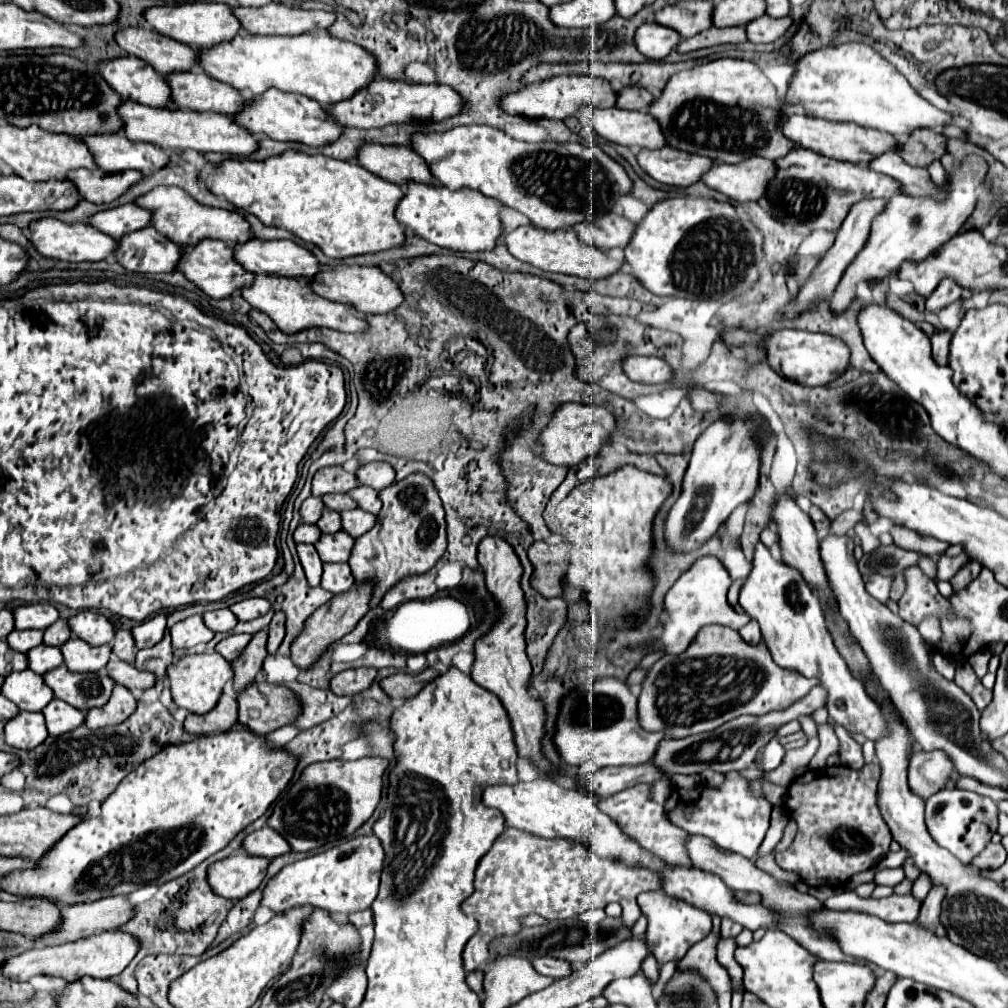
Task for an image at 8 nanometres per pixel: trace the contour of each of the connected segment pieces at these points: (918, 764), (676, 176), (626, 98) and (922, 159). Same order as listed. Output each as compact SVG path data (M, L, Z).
M939 751L913 753L909 763L909 787L923 799L943 789L953 773L951 759Z
M641 149L637 155L639 165L659 183L673 187L689 187L701 181L703 173L713 165L709 157L683 153L679 149Z
M633 85L633 87L625 87L619 91L619 99L617 99L617 107L619 109L633 109L633 111L643 111L647 109L647 105L651 105L651 101L655 101L655 95L649 93L647 89Z
M917 129L909 141L899 149L905 163L915 167L929 167L933 161L941 161L947 153L947 137L931 129Z

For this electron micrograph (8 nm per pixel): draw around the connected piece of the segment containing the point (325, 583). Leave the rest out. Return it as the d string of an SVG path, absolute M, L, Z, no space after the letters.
M325 563L323 565L323 579L321 579L323 589L337 595L337 593L347 593L347 589L351 589L353 583L355 581L351 577L351 569L347 563Z

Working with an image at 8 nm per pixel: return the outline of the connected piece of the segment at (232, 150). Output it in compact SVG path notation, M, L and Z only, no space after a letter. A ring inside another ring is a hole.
M123 101L119 107L119 115L125 123L123 135L131 141L147 141L155 143L161 149L177 151L177 149L195 149L199 153L223 153L229 157L249 157L259 149L259 141L251 131L243 125L235 123L233 117L223 113L195 113L195 111L167 111L155 109L133 101Z

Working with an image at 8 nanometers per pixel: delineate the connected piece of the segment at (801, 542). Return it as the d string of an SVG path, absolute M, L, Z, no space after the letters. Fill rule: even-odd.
M779 497L777 507L773 511L773 517L775 517L775 523L779 527L779 545L783 551L783 561L787 565L791 565L793 569L799 569L799 573L803 573L803 579L813 587L813 591L817 593L817 597L823 605L827 625L831 625L835 621L837 601L835 601L835 595L831 593L831 585L827 585L827 575L823 573L823 561L819 561L819 537L815 533L815 527L811 523L809 515L803 513L793 499Z

